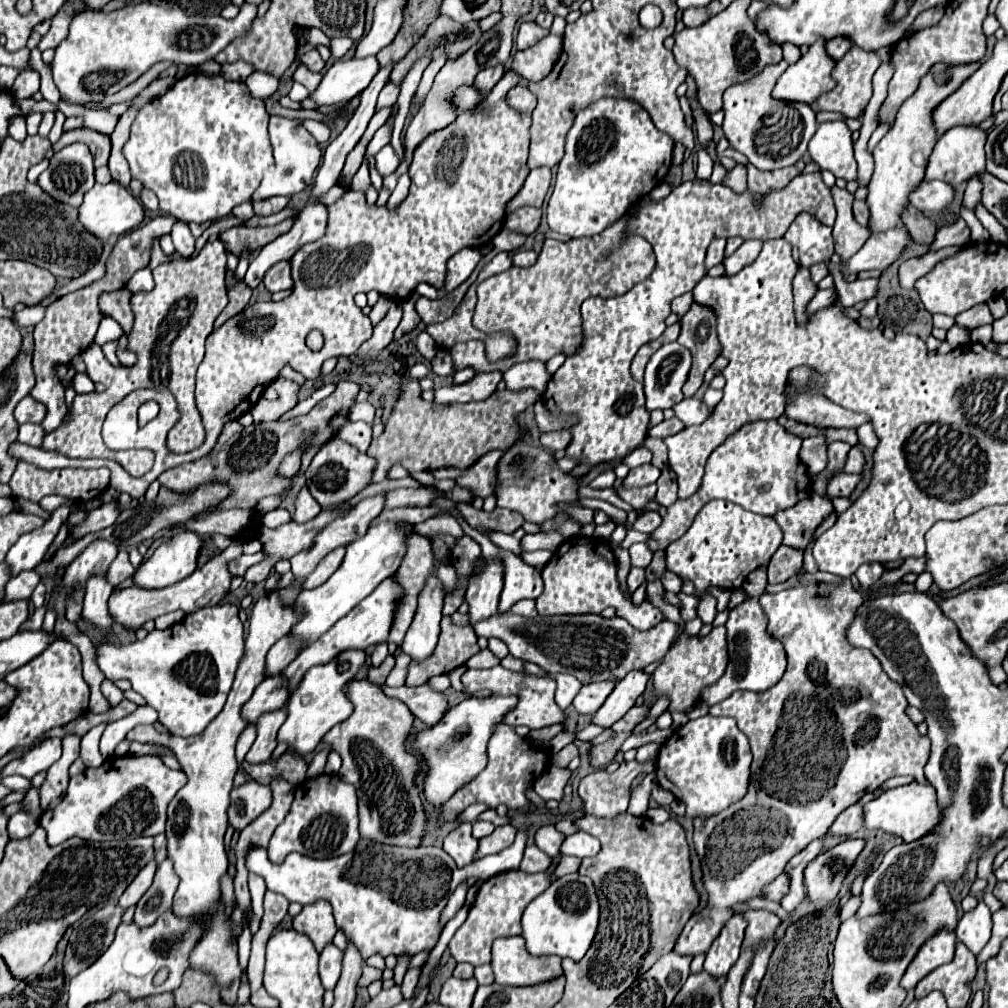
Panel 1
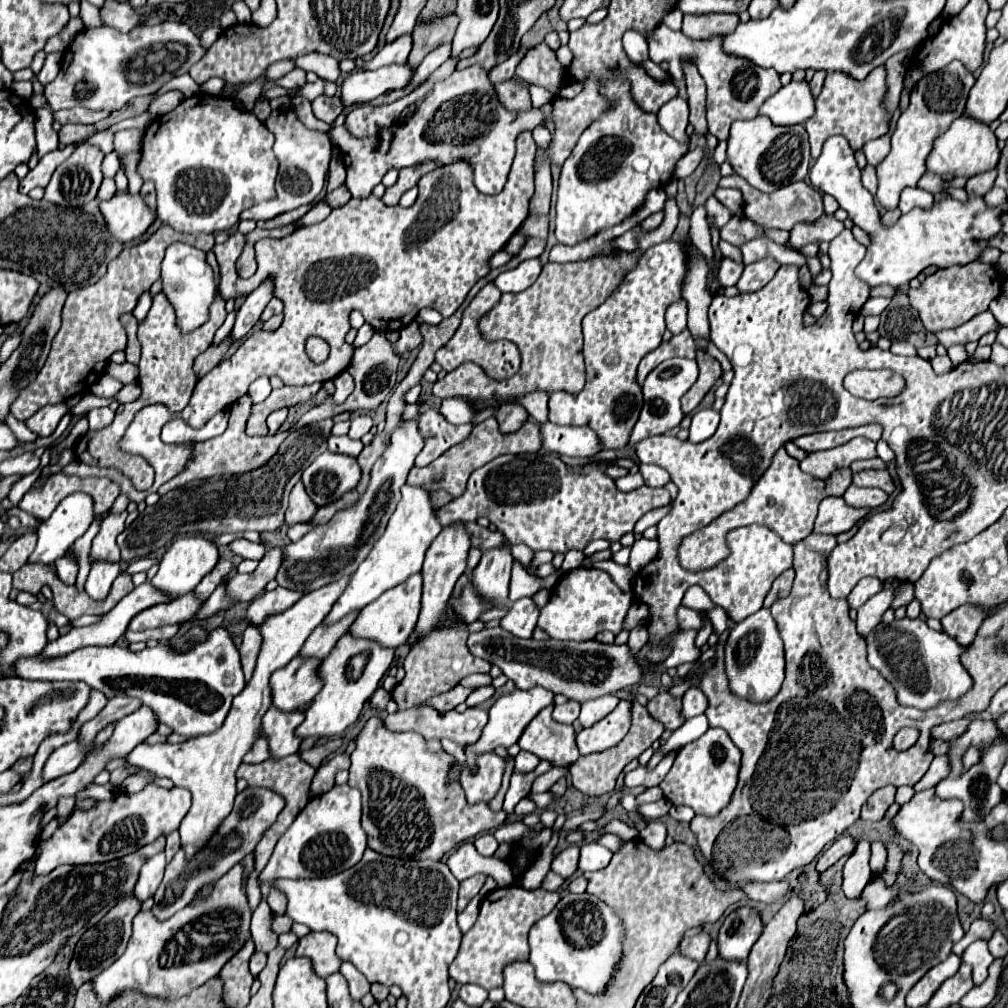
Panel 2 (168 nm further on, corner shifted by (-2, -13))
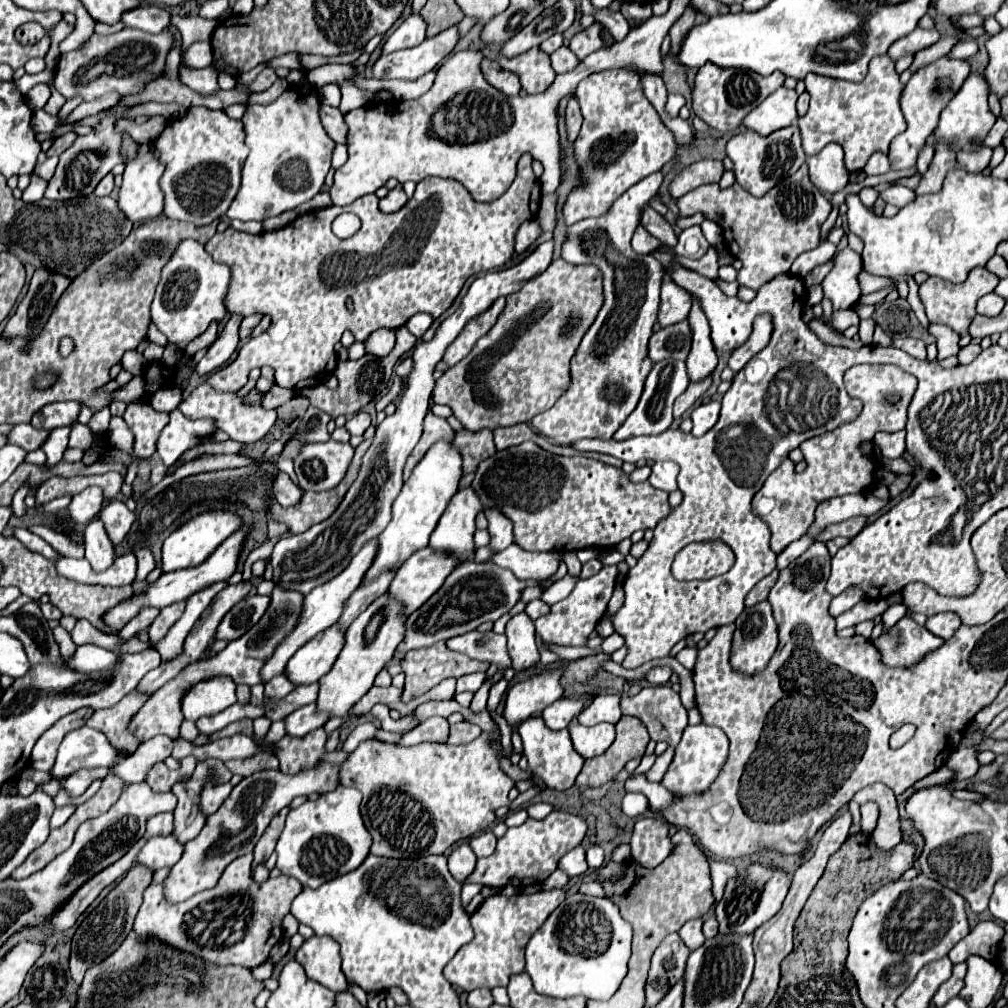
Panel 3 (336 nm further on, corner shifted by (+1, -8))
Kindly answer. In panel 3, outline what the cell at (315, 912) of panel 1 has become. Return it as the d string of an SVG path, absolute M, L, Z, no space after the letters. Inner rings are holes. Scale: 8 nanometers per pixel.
M311 936L297 950L297 962L305 968L307 976L315 982L321 982L333 992L347 990L347 978L341 970L339 946L333 938Z

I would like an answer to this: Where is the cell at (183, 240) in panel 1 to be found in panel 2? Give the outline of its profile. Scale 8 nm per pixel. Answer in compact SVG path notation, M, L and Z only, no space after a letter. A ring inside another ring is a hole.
M172 243L166 249L166 257L162 261L162 293L168 303L174 307L176 325L180 333L192 333L200 325L208 321L208 311L214 301L214 271L206 261L206 253L188 243Z

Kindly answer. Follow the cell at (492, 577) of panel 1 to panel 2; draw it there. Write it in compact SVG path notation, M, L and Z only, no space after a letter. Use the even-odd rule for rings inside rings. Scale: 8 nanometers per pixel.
M502 543L494 549L484 551L482 561L472 573L472 583L484 599L496 603L496 607L504 607L508 599L510 585L510 569L512 569L512 553L510 545Z

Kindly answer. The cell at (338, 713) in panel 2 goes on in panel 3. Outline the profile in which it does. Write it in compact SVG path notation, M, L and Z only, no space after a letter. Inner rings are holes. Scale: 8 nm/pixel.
M385 594L379 596L373 604L369 604L369 608L357 616L357 620L347 628L345 632L345 646L337 658L337 662L333 664L331 672L325 674L321 680L319 680L319 698L317 698L317 710L321 712L327 712L331 716L339 716L339 718L345 718L353 706L369 692L369 688L373 686L373 680L375 676L391 662L393 654L395 654L395 648L397 644L403 640L403 622L405 618L399 616L399 604L397 602L391 602ZM377 612L383 612L383 622L379 626L379 632L375 636L373 642L365 642L363 638L363 632L365 632L365 626L369 624L369 620L377 614Z

